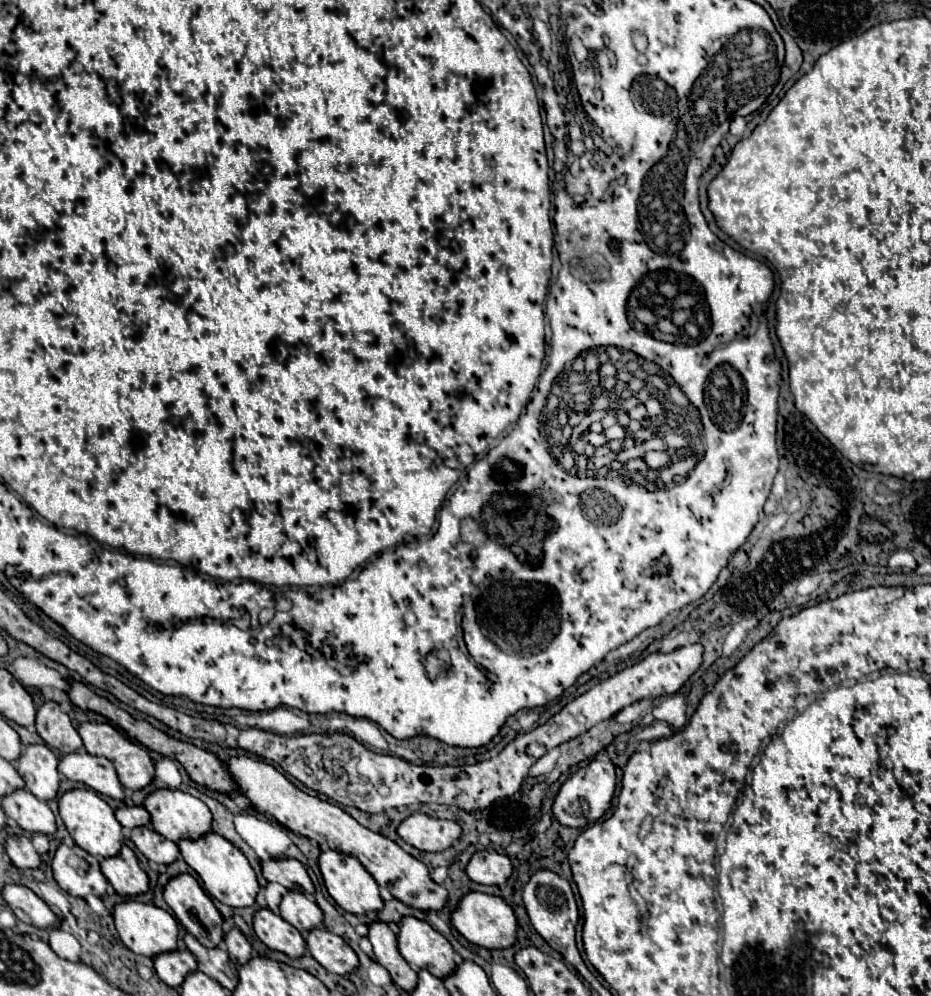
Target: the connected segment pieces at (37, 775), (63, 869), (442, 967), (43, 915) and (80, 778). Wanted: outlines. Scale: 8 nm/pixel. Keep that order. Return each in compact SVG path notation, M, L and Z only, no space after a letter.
M31 744L23 748L19 756L17 772L25 780L25 788L35 794L39 800L47 802L57 796L59 774L57 774L57 756L45 744Z
M59 844L51 868L57 884L73 896L81 898L85 898L87 894L103 896L107 890L107 878L101 874L97 858L87 854L77 844L75 846Z
M415 916L401 918L397 942L401 956L409 964L425 968L439 978L451 974L459 962L451 944L435 928Z
M5 884L1 888L1 896L5 904L15 912L15 916L25 924L31 924L37 928L49 928L55 924L55 916L49 910L49 906L39 896L35 896L27 886Z
M85 750L71 752L59 758L59 772L65 774L69 780L75 780L93 788L99 794L111 796L115 800L123 800L121 782L117 778L113 764L107 758L91 756Z

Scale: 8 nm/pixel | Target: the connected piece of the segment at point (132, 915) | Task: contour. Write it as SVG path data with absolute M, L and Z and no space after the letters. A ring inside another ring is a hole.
M123 900L115 904L113 908L113 918L115 918L115 928L119 932L121 942L133 950L135 954L143 956L157 956L161 952L171 952L177 948L177 920L163 908L157 908L155 904L145 904L137 900Z

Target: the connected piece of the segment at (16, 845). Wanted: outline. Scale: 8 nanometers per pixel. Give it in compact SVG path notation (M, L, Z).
M9 834L5 838L5 852L17 868L37 868L41 864L37 850L33 848L31 840L25 836L11 836Z

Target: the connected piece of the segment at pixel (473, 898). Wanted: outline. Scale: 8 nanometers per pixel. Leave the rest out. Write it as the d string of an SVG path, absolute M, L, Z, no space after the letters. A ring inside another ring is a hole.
M467 892L457 902L457 908L451 912L451 924L471 944L487 948L487 950L511 948L517 942L517 928L519 928L517 916L515 916L511 904L501 896L483 894L483 892Z

